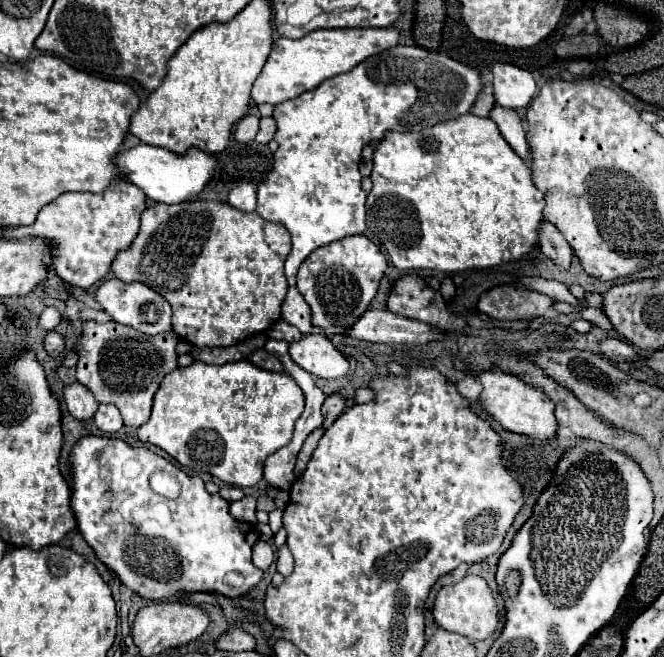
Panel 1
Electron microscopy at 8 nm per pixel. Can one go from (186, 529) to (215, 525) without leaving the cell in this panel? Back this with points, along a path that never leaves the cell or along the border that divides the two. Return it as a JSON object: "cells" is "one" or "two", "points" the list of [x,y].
{"cells":"one","points":[[200,521]]}

